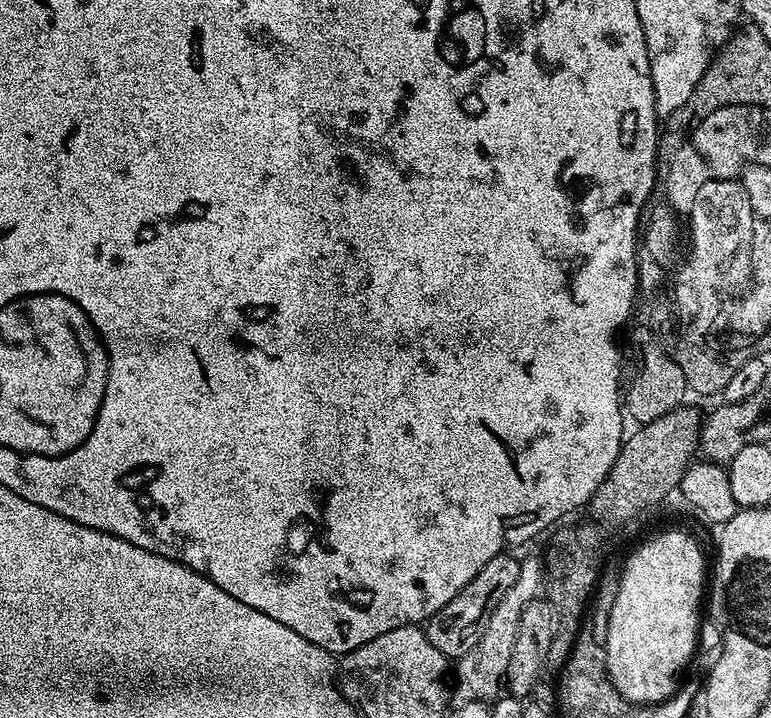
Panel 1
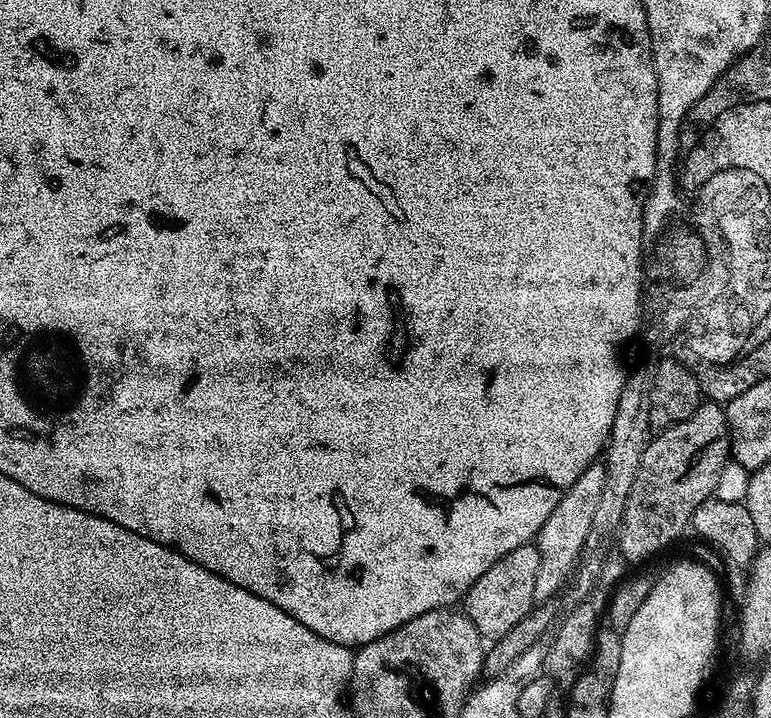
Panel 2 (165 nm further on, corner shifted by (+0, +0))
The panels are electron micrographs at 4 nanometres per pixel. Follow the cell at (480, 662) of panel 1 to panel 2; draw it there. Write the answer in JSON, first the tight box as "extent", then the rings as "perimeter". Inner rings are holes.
{"extent":[534,462,605,597],"perimeter":[[[600,462],[591,464],[582,474],[582,478],[578,478],[578,482],[574,482],[574,486],[566,490],[562,502],[554,506],[550,518],[546,518],[546,522],[540,527],[540,532],[534,541],[540,555],[538,582],[536,583],[537,597],[554,595],[560,587],[561,589],[565,587],[566,581],[573,575],[584,548],[584,540],[594,522],[594,510],[598,508],[604,479],[605,465]]]}

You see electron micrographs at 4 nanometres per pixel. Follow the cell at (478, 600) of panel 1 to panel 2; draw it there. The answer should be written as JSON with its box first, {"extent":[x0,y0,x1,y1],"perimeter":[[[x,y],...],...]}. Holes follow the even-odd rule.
{"extent":[462,542,540,642],"perimeter":[[[529,542],[498,558],[498,562],[494,562],[494,566],[490,566],[490,570],[482,574],[482,578],[472,583],[470,590],[462,598],[462,611],[470,618],[470,622],[474,622],[481,636],[492,642],[500,640],[531,611],[537,599],[539,561],[540,555],[535,543]]]}

